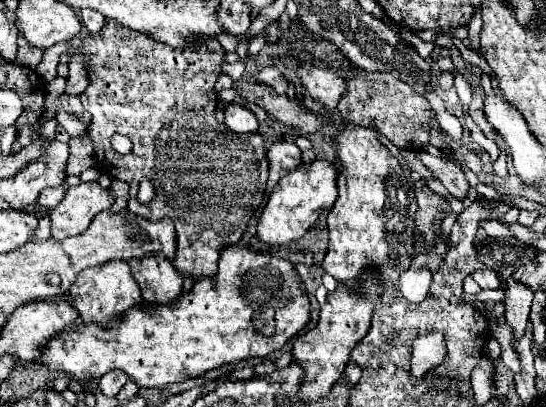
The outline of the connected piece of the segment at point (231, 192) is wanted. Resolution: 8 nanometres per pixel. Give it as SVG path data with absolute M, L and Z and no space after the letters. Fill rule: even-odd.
M106 21L106 25L102 27L100 33L88 37L84 41L84 45L78 49L78 51L86 51L86 53L92 53L90 57L90 85L84 93L80 93L80 99L82 99L82 105L84 109L92 115L92 121L88 125L88 135L92 139L92 147L94 147L94 157L96 157L96 163L100 167L100 171L116 177L116 179L122 179L126 183L130 183L130 201L128 201L128 209L140 217L146 217L146 219L152 219L158 217L170 217L170 221L174 223L176 227L176 257L174 257L174 267L180 271L180 273L188 273L192 275L194 279L198 277L204 277L204 275L214 275L216 273L216 263L218 263L218 257L220 257L220 251L226 247L226 245L234 245L240 241L242 233L246 231L246 225L250 221L250 217L254 215L254 209L260 205L262 197L264 197L264 189L266 189L266 179L268 179L268 159L266 159L266 149L264 149L264 135L262 133L246 133L246 135L240 135L240 133L234 133L230 131L218 117L216 117L216 89L214 89L214 83L216 79L220 77L220 71L222 67L226 65L226 51L222 49L222 45L218 43L216 37L196 37L196 43L194 43L194 49L192 47L170 47L168 43L162 43L158 39L154 39L152 35L144 35L142 31L132 31L130 27L124 27L116 21ZM114 133L122 133L126 137L132 139L134 143L134 149L130 155L120 155L112 149L110 145L110 137ZM142 179L152 179L154 183L154 199L150 205L142 205L138 203L136 199L136 193L138 193L138 185Z

